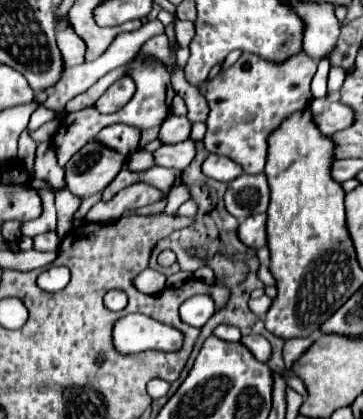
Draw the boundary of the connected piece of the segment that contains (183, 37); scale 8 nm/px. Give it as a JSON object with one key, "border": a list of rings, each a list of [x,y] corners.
{"border":[[[176,22],[176,38],[180,46],[188,46],[190,40],[194,38],[194,22]]]}

